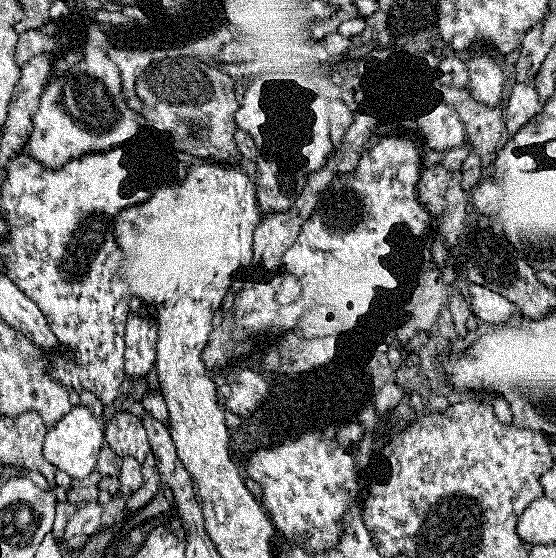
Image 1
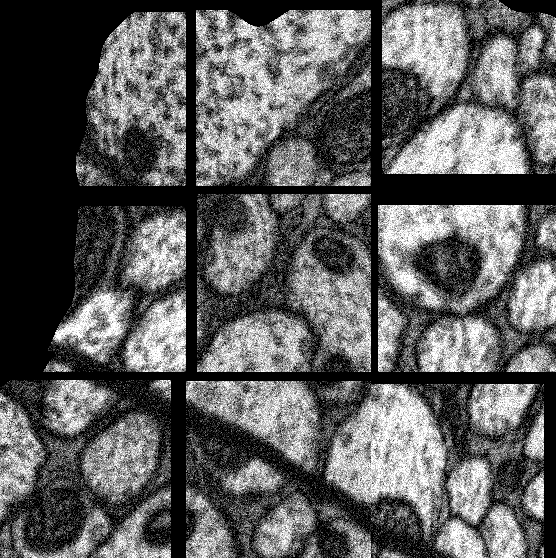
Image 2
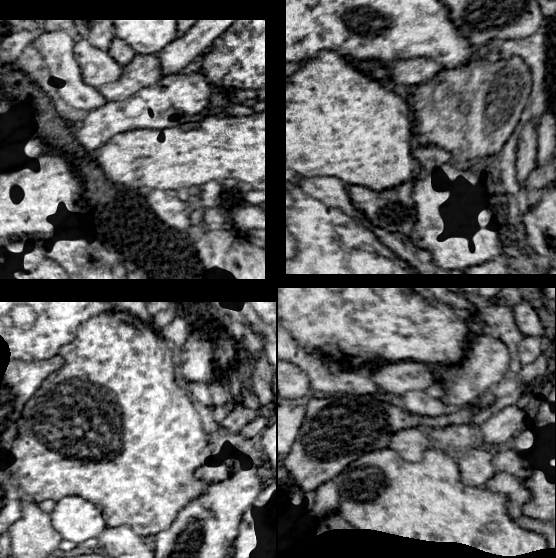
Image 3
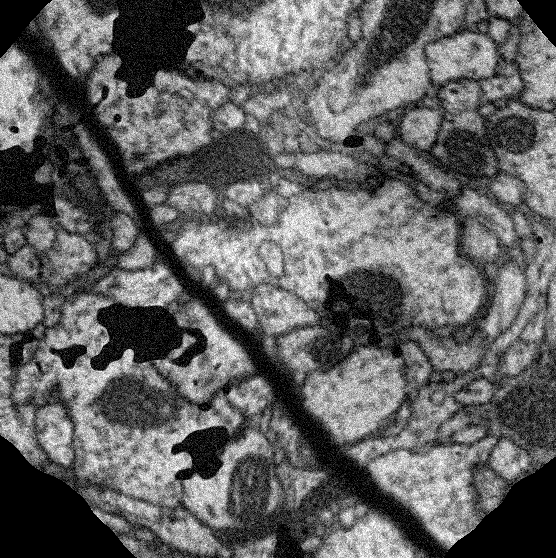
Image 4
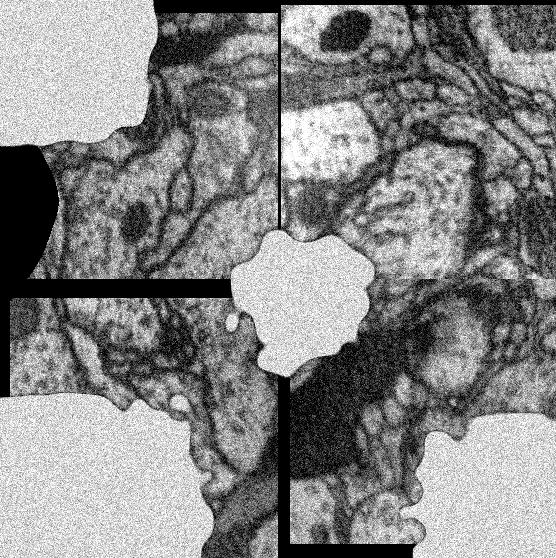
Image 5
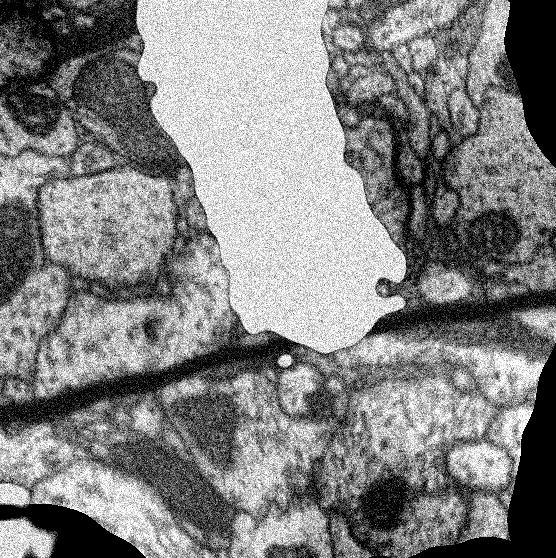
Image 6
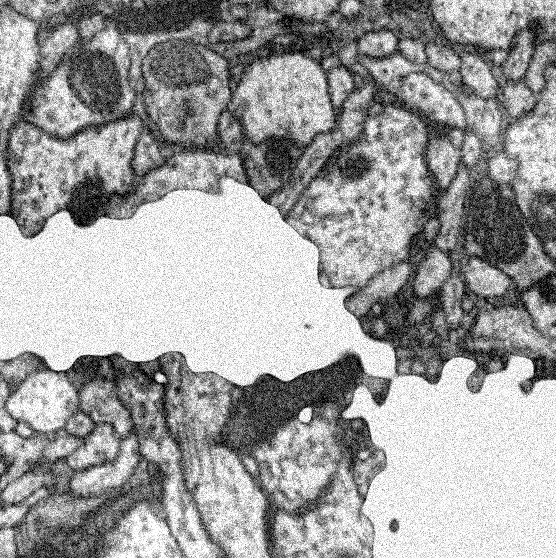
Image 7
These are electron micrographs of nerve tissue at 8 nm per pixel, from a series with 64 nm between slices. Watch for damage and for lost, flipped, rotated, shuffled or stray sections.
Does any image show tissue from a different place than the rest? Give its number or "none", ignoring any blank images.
2

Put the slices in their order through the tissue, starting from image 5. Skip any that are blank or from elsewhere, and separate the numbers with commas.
5, 3, 7, 1, 4, 6

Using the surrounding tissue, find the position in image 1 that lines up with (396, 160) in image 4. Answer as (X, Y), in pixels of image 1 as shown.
(450, 291)

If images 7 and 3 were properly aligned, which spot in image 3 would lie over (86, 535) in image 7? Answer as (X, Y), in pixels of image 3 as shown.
(12, 57)

